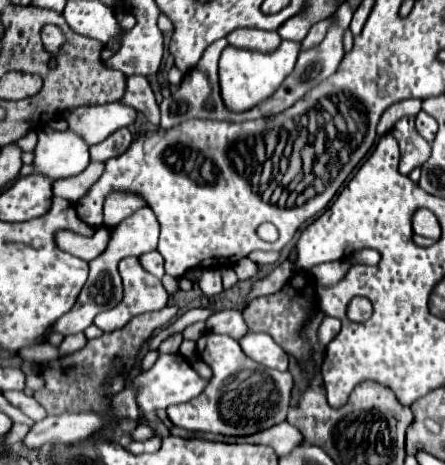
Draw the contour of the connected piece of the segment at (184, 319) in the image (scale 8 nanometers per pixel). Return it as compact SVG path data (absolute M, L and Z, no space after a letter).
M192 308L192 310L184 312L174 324L170 324L170 326L168 326L166 330L162 330L156 338L152 338L150 350L156 350L158 344L160 344L166 336L170 336L170 334L174 334L174 332L182 332L186 326L190 326L190 324L194 324L194 322L198 322L198 320L206 320L210 314L212 314L212 310L208 310L208 308Z

